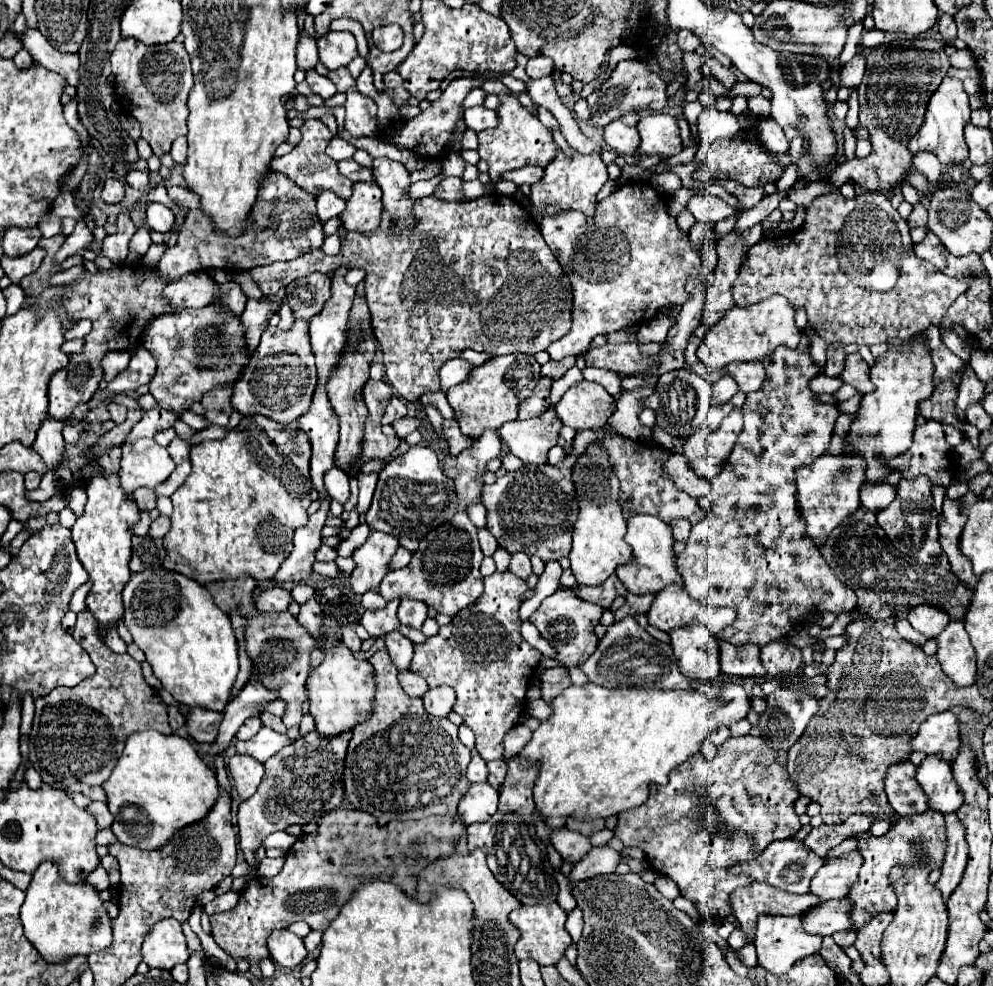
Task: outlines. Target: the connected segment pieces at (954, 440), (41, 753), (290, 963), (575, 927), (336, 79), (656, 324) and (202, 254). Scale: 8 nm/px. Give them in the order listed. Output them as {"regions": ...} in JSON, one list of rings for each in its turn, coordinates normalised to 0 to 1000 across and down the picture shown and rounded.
{"regions":[[[[951,431],[952,445],[955,451],[960,455],[969,448],[969,437],[960,431]]],[[[90,620],[78,622],[74,646],[90,662],[98,681],[76,697],[59,697],[35,709],[29,770],[45,794],[61,792],[69,796],[72,792],[84,792],[88,796],[102,796],[118,774],[130,743],[156,739],[170,745],[174,739],[170,737],[168,719],[158,701],[150,697],[142,685],[142,672],[132,664],[118,664],[106,654],[98,628]]],[[[279,944],[271,948],[269,960],[273,965],[273,973],[287,983],[295,983],[301,977],[307,975],[309,971],[309,962],[305,958],[305,952],[301,952],[299,948],[291,946],[291,944]]],[[[579,922],[577,926],[573,926],[573,948],[577,950],[579,960],[585,954],[585,944],[587,944],[587,928],[583,922]]],[[[341,68],[341,70],[337,70],[337,72],[331,72],[329,78],[337,84],[339,92],[345,92],[345,94],[347,94],[349,88],[355,88],[355,86],[358,86],[358,80],[353,78],[353,74],[351,74],[349,68]]],[[[662,319],[660,324],[654,324],[646,330],[644,338],[639,340],[641,348],[654,348],[654,346],[670,346],[674,330],[678,330],[678,322],[674,319]]],[[[271,171],[267,180],[263,180],[259,204],[247,224],[245,236],[239,240],[225,236],[215,226],[215,222],[202,212],[200,198],[190,190],[170,188],[168,196],[180,210],[188,212],[188,222],[180,234],[178,248],[166,253],[162,265],[156,271],[156,277],[168,285],[178,285],[182,279],[194,275],[208,275],[208,273],[249,275],[261,269],[299,263],[303,257],[323,251],[327,242],[325,226],[317,216],[317,200],[313,200],[313,196],[309,196],[291,180],[287,180],[287,175],[275,171]]]]}

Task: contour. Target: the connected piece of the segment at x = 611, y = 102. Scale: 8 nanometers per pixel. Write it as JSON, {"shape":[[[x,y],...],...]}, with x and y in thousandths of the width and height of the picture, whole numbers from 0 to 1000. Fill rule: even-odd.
{"shape":[[[629,60],[621,64],[621,70],[615,74],[615,78],[607,84],[605,90],[597,92],[591,96],[591,104],[597,113],[595,127],[599,129],[609,129],[611,125],[623,121],[625,117],[641,111],[656,111],[656,113],[666,113],[672,106],[672,86],[670,82],[654,70],[650,62],[644,60]]]}

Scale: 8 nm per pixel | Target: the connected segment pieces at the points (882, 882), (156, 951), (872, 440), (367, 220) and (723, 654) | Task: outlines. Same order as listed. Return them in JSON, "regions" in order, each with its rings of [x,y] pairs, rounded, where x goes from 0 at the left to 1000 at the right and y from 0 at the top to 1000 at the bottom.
{"regions":[[[[932,823],[932,825],[921,825],[921,827],[909,827],[903,831],[903,835],[887,849],[873,845],[859,847],[865,857],[863,861],[867,863],[869,877],[865,881],[865,894],[859,896],[857,904],[853,906],[853,912],[857,912],[859,920],[855,924],[857,928],[857,940],[859,942],[869,942],[881,928],[885,926],[899,926],[903,920],[903,908],[901,900],[897,898],[897,881],[901,877],[907,879],[936,879],[948,881],[950,869],[954,863],[954,845],[952,845],[952,827],[944,823]]],[[[162,932],[158,934],[146,954],[144,954],[144,975],[150,981],[160,981],[160,983],[174,983],[178,977],[186,977],[190,973],[190,962],[188,962],[188,954],[186,948],[182,944],[182,936],[178,932]]],[[[915,348],[907,352],[895,352],[891,360],[887,360],[881,370],[877,372],[877,386],[881,392],[879,399],[867,403],[865,417],[861,419],[857,427],[857,435],[851,445],[849,461],[859,461],[863,459],[865,463],[871,466],[871,492],[885,492],[891,488],[893,482],[897,482],[897,474],[893,472],[895,466],[905,463],[911,459],[917,451],[919,445],[919,435],[921,435],[921,423],[923,423],[923,411],[927,405],[934,405],[940,399],[940,368],[936,362],[936,354],[932,348]]],[[[355,186],[355,196],[343,216],[349,234],[374,236],[384,224],[384,192],[380,186]]],[[[724,650],[724,666],[726,666],[726,681],[730,685],[740,687],[772,687],[762,654],[736,654],[734,650]]]]}

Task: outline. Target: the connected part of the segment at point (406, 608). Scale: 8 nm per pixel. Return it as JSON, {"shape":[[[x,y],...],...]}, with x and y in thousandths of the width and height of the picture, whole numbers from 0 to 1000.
{"shape":[[[404,608],[400,624],[406,634],[414,634],[414,636],[422,638],[426,634],[426,630],[430,628],[430,614],[420,608]]]}

